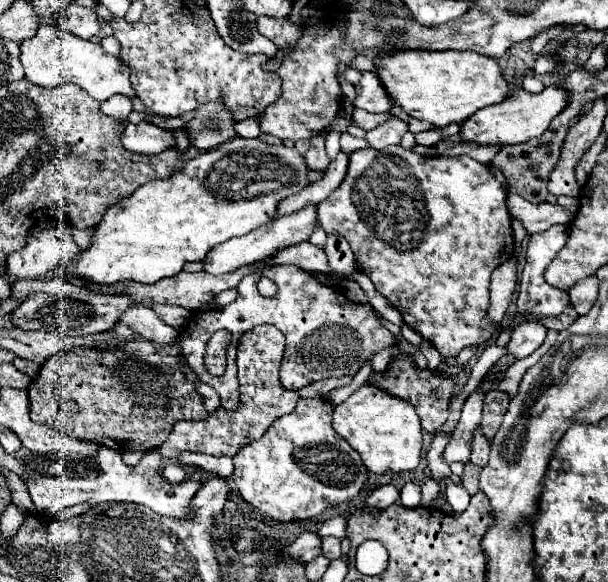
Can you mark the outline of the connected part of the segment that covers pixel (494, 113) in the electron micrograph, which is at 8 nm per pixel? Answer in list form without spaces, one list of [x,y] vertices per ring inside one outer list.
[[[547,86],[539,94],[529,94],[523,88],[513,90],[509,94],[509,100],[505,104],[495,104],[493,108],[481,108],[477,110],[477,116],[471,116],[461,124],[459,138],[461,142],[473,142],[479,146],[511,146],[511,144],[521,144],[527,142],[535,136],[541,136],[553,116],[557,116],[567,104],[567,94],[559,86]]]

